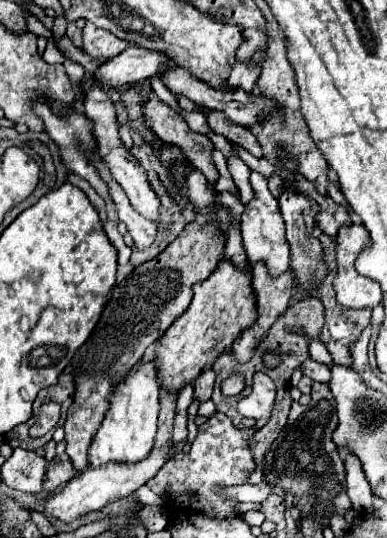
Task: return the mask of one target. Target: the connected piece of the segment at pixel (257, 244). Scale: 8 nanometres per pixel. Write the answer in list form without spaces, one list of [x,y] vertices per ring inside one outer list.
[[[251,171],[251,189],[255,191],[255,197],[245,205],[245,211],[241,215],[241,235],[243,235],[243,245],[247,251],[247,259],[251,263],[265,261],[269,267],[269,273],[281,275],[289,267],[289,243],[285,239],[285,223],[279,211],[279,205],[275,197],[267,191],[267,179],[255,171]]]

